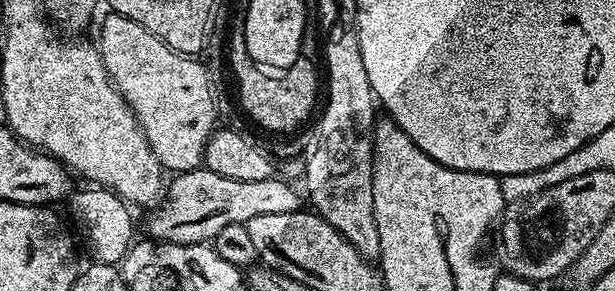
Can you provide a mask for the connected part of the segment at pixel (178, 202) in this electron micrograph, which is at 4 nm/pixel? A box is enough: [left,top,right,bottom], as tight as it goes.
[146,168,304,246]

